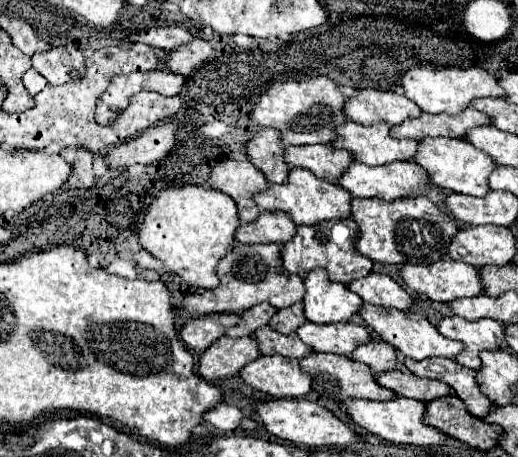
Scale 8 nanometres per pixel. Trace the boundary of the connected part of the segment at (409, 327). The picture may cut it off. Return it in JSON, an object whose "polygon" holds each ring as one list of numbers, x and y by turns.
{"polygon":[[364,303,358,309,358,315,362,317,364,325,368,329,372,329,382,341,390,343,398,353,402,353,404,357,410,357,414,361,428,359,428,357,448,357,448,359,454,359,456,353,464,347,458,341,444,339,440,333,436,333,436,327,432,323,428,323,426,317,422,317,418,313,412,313,412,311,398,311,398,309,386,309,386,307,376,307,376,305]]}

